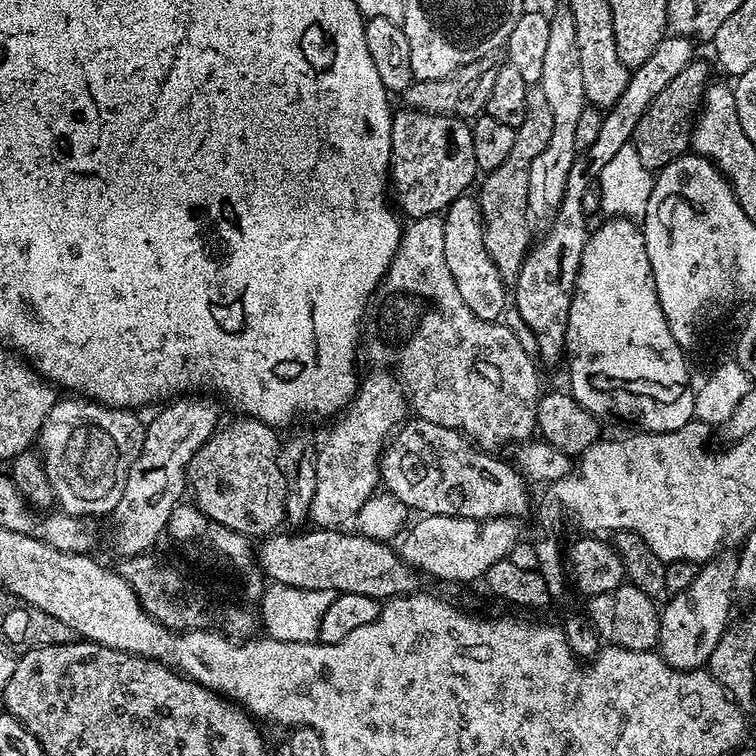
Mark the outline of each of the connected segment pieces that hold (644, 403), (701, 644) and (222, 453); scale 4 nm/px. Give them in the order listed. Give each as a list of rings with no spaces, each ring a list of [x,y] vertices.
[[[608,218],[600,229],[589,235],[582,262],[580,263],[580,275],[576,277],[576,290],[572,293],[572,305],[568,315],[568,329],[566,330],[566,361],[568,360],[568,384],[570,394],[586,409],[591,416],[605,418],[613,416],[616,420],[625,420],[628,424],[636,424],[637,429],[646,432],[673,432],[682,426],[693,423],[694,402],[696,394],[693,385],[688,385],[688,360],[685,349],[670,334],[670,326],[666,314],[662,314],[662,302],[652,286],[652,267],[650,258],[644,252],[644,233],[631,219]]]
[[[724,555],[709,560],[697,571],[694,582],[690,582],[684,592],[675,593],[663,605],[658,651],[671,668],[677,668],[680,672],[703,669],[710,654],[714,654],[714,646],[718,646],[722,634],[729,626],[733,615],[732,596],[736,592],[737,557]]]
[[[236,418],[229,428],[221,427],[215,436],[210,437],[194,454],[187,466],[190,492],[196,495],[195,507],[199,508],[213,525],[229,528],[245,538],[267,538],[277,531],[280,523],[286,520],[286,482],[280,468],[282,440],[277,429],[271,428],[263,420]]]

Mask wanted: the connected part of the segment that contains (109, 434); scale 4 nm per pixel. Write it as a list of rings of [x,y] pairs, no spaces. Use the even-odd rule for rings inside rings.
[[[87,398],[57,399],[56,405],[46,414],[46,422],[38,437],[38,453],[43,461],[50,486],[55,496],[55,503],[72,516],[85,518],[107,517],[118,506],[130,466],[138,458],[144,441],[145,421],[139,420],[137,413],[122,408],[108,408]]]

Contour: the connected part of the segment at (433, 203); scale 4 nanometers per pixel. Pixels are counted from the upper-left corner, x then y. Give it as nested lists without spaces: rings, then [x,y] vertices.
[[[397,111],[392,118],[392,162],[390,188],[399,211],[405,217],[417,220],[423,216],[443,213],[460,196],[469,191],[472,179],[478,176],[474,158],[474,138],[467,119],[458,116],[441,116],[438,112]]]

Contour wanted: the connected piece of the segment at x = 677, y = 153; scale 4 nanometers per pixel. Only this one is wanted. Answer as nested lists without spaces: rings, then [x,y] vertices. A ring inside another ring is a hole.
[[[697,58],[650,102],[646,114],[642,114],[638,126],[634,130],[630,144],[636,148],[642,164],[648,169],[659,170],[674,162],[689,151],[692,142],[694,117],[701,107],[705,91],[710,83],[708,77],[708,64],[703,58]]]

